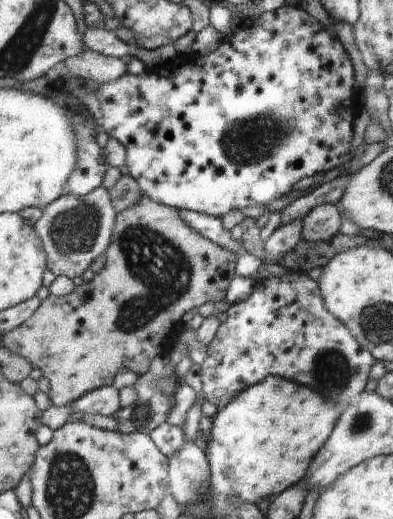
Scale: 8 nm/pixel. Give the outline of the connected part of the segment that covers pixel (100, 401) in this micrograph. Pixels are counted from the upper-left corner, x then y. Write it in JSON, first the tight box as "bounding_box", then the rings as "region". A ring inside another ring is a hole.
{"bounding_box":[69,386,122,416],"region":[[[102,386],[85,393],[69,403],[73,412],[103,416],[116,416],[122,408],[119,402],[119,390],[114,386]]]}

